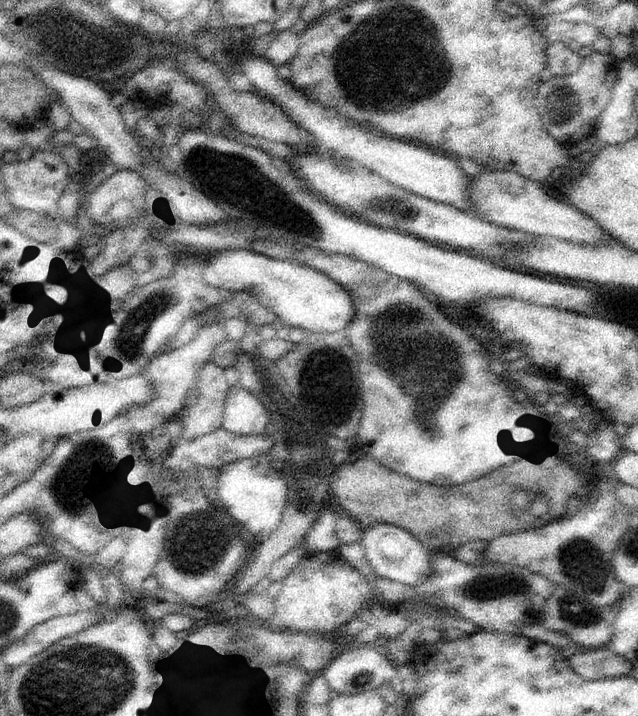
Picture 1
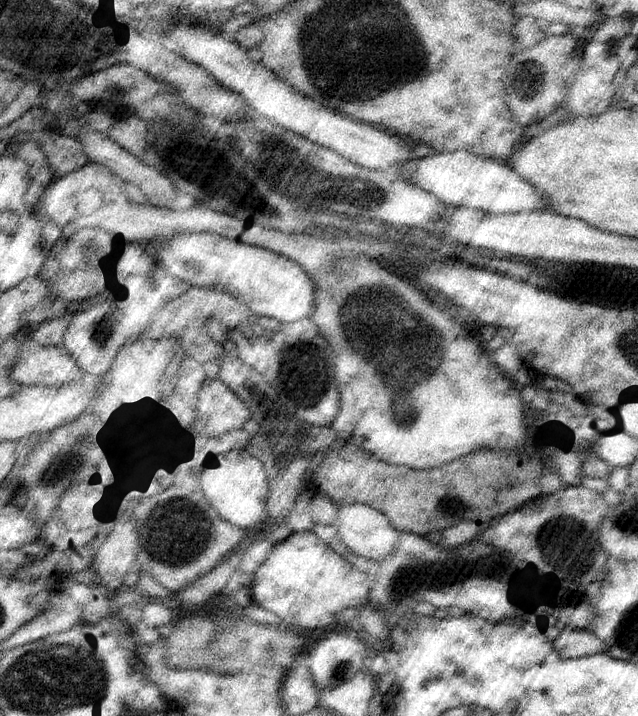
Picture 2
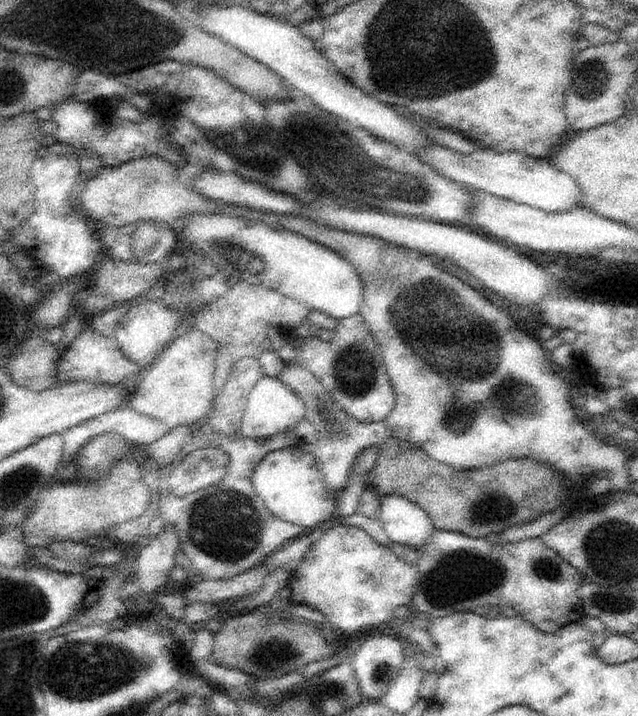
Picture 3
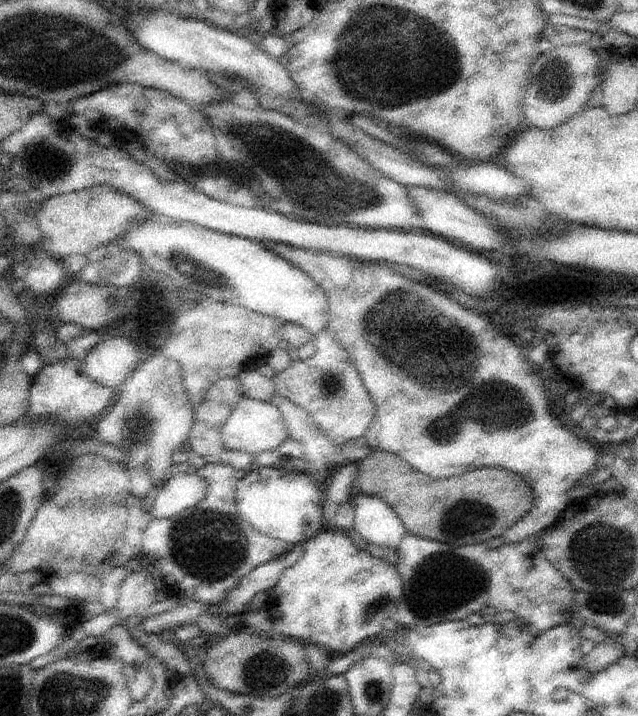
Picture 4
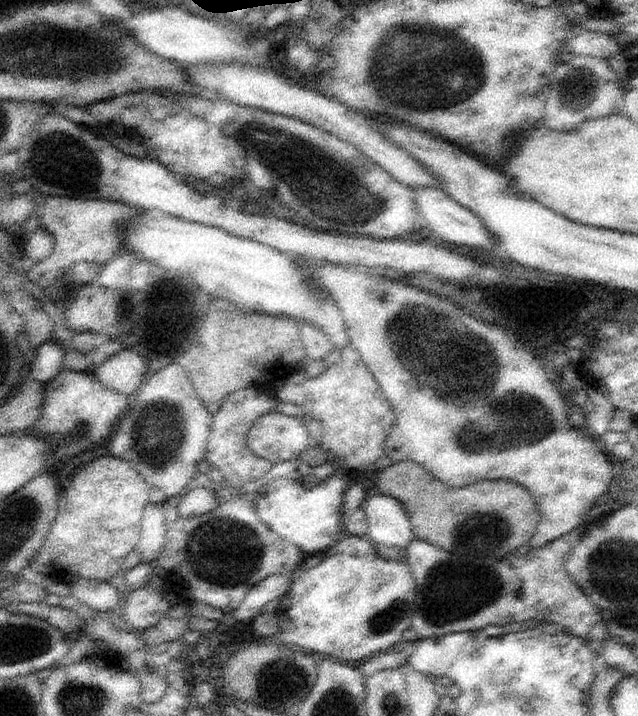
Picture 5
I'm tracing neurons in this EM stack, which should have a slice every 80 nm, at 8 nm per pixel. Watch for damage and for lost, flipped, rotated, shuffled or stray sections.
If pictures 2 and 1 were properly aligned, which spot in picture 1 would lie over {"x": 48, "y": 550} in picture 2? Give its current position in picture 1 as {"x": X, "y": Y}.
{"x": 71, "y": 554}

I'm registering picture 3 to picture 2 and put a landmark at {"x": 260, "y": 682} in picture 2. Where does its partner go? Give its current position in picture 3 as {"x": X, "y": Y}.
{"x": 301, "y": 677}

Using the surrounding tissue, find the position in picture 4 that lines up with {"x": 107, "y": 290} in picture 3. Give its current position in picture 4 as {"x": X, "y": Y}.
{"x": 77, "y": 316}

